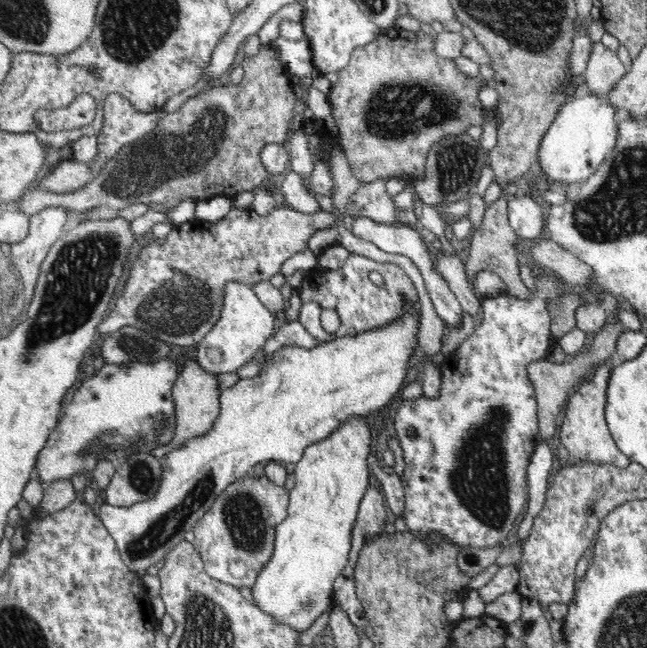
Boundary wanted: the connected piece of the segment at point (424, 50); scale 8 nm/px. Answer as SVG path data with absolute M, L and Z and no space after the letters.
M386 30L374 42L358 48L348 66L338 72L340 80L332 86L330 102L334 106L334 118L340 128L338 144L344 148L354 174L366 184L378 182L380 178L398 178L404 172L412 174L414 180L420 180L426 172L428 154L434 144L450 136L468 134L470 126L486 124L486 112L480 90L488 88L488 80L480 76L468 78L454 60L444 60L438 56L434 34L426 32L404 32L404 30Z

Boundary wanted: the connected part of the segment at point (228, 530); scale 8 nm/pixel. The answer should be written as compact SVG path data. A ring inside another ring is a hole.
M246 476L246 478L230 484L224 490L224 494L218 500L214 500L214 506L198 522L198 526L194 530L194 538L196 538L194 548L202 556L204 570L218 582L226 582L236 588L248 586L252 590L256 586L260 572L272 560L276 530L280 528L280 522L284 522L288 516L288 502L290 502L290 492L286 488L278 486L276 482L272 482L268 476Z

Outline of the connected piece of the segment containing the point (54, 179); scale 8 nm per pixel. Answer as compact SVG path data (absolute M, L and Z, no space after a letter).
M68 158L56 166L56 170L34 184L34 188L50 192L50 194L70 194L80 188L86 188L94 178L90 172L90 162L76 162Z

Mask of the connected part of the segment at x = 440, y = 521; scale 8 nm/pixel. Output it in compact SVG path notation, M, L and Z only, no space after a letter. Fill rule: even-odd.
M538 278L536 288L526 300L508 292L484 298L482 324L460 344L458 352L444 362L442 396L438 400L422 398L418 402L402 402L396 414L396 432L408 464L402 476L406 486L406 508L402 516L412 534L428 536L436 532L458 546L478 548L498 546L510 534L518 534L530 502L526 472L542 438L538 428L538 398L528 376L528 366L546 360L552 354L552 346L558 344L552 334L550 302L562 300L570 290L572 288L560 288L550 278ZM410 426L418 430L418 442L406 436Z

